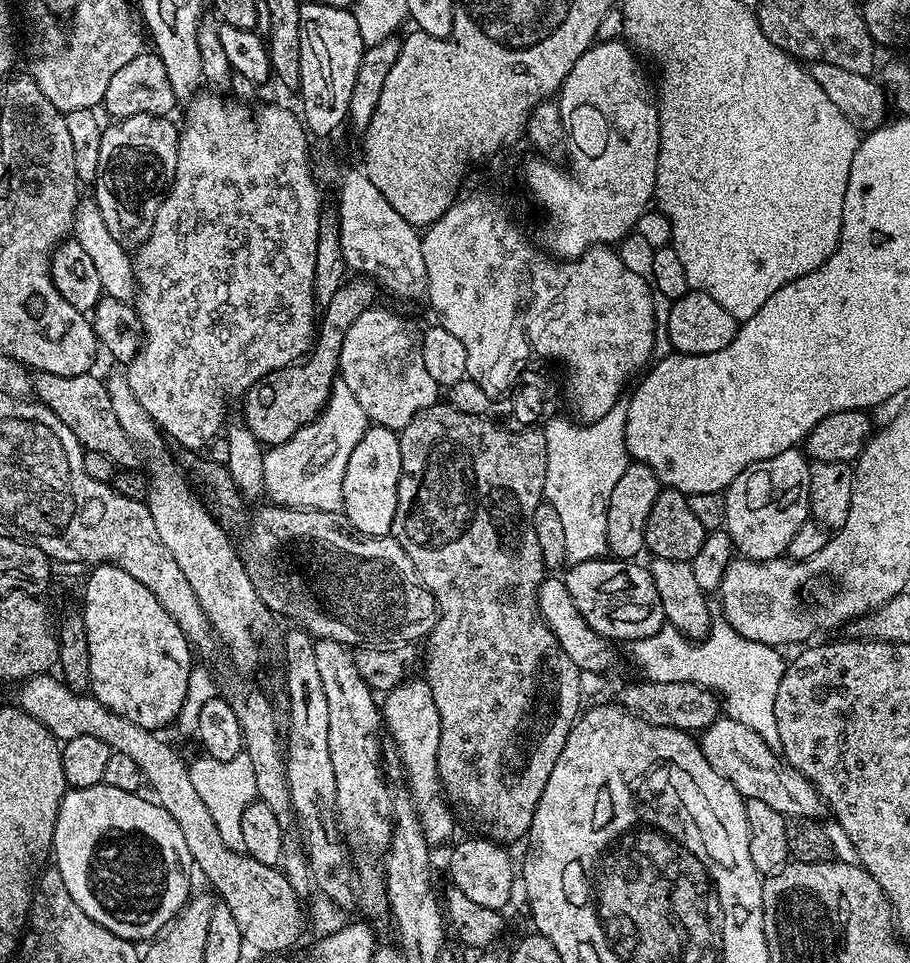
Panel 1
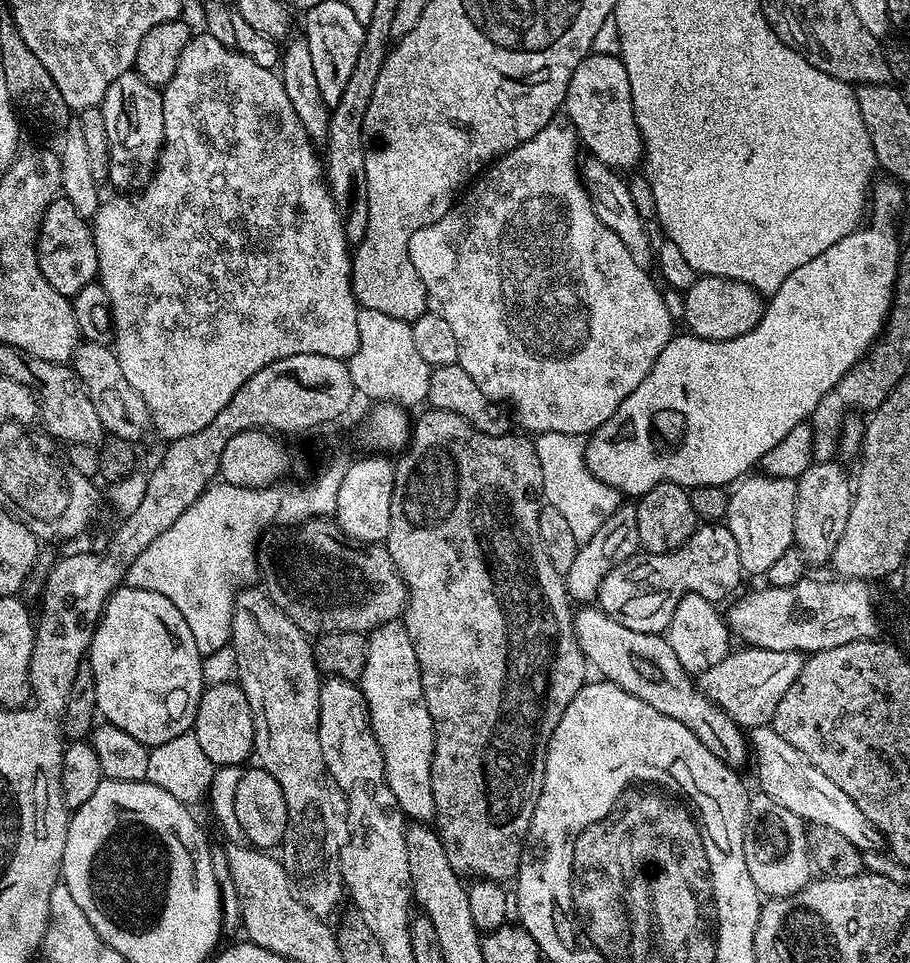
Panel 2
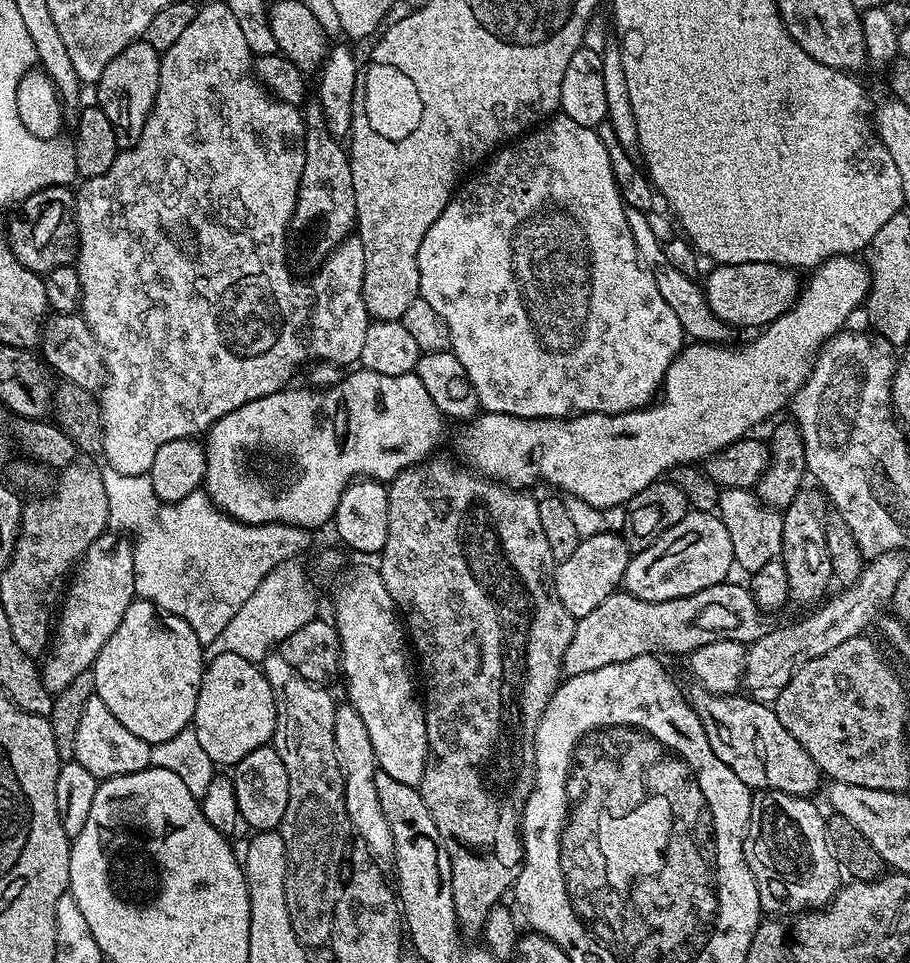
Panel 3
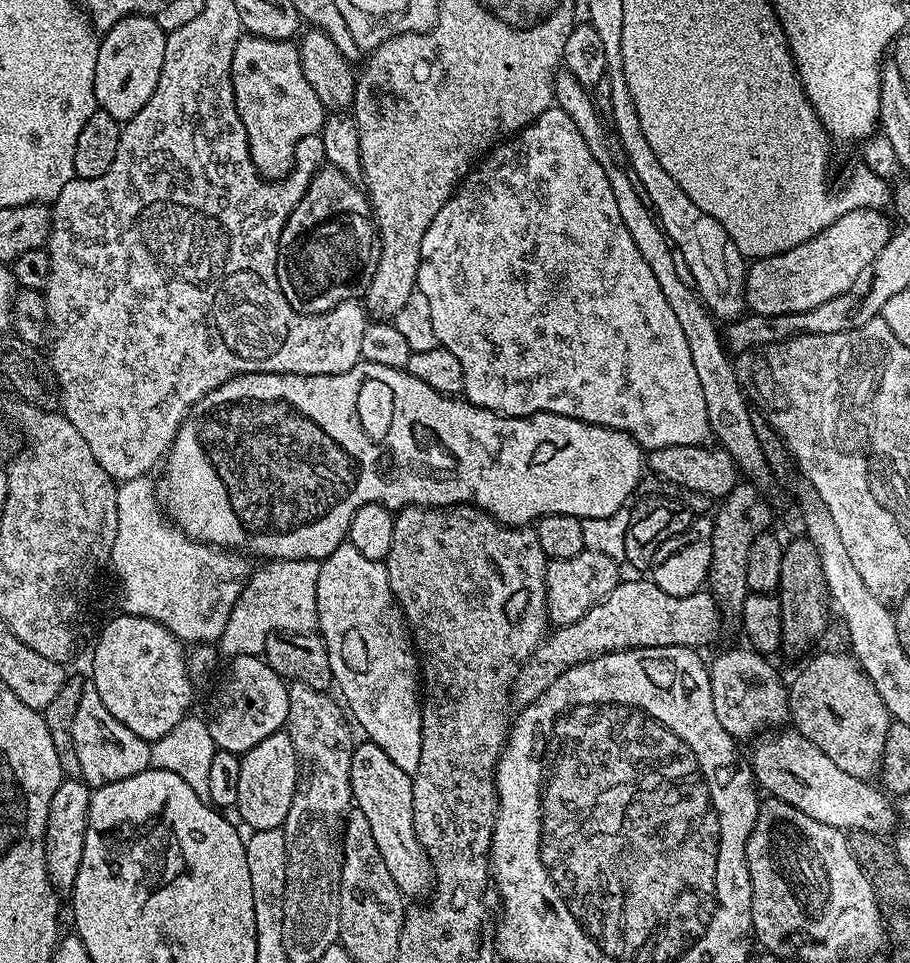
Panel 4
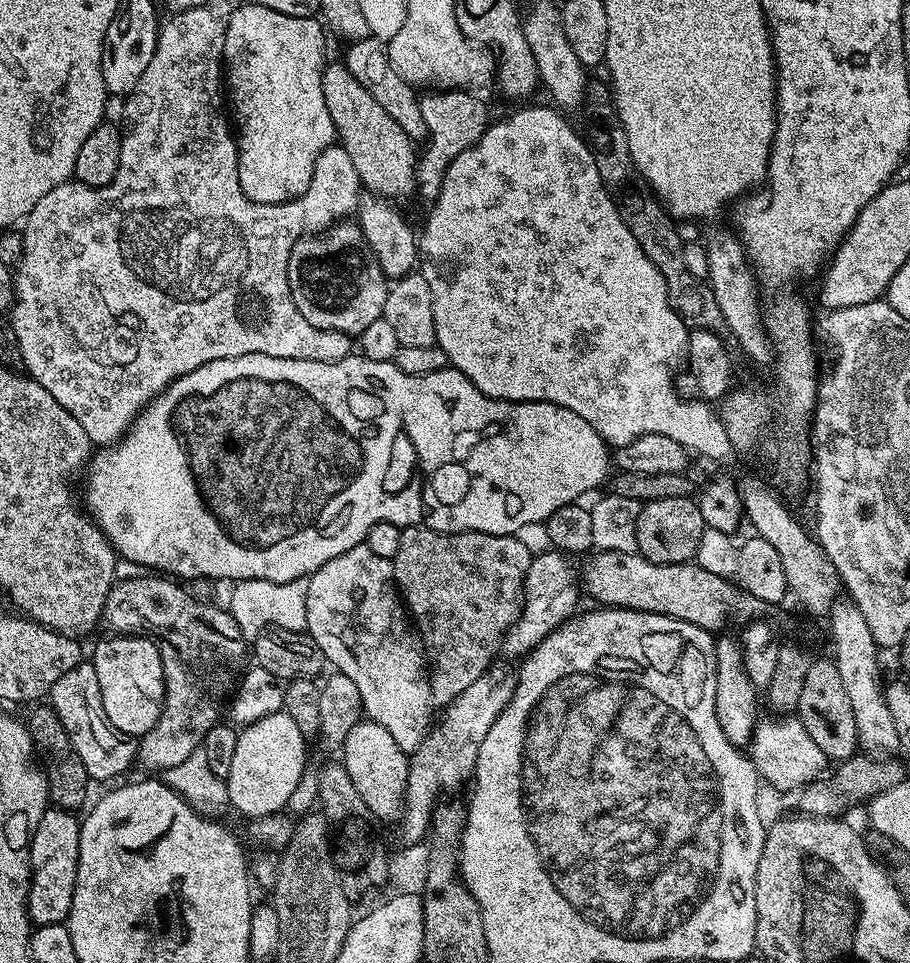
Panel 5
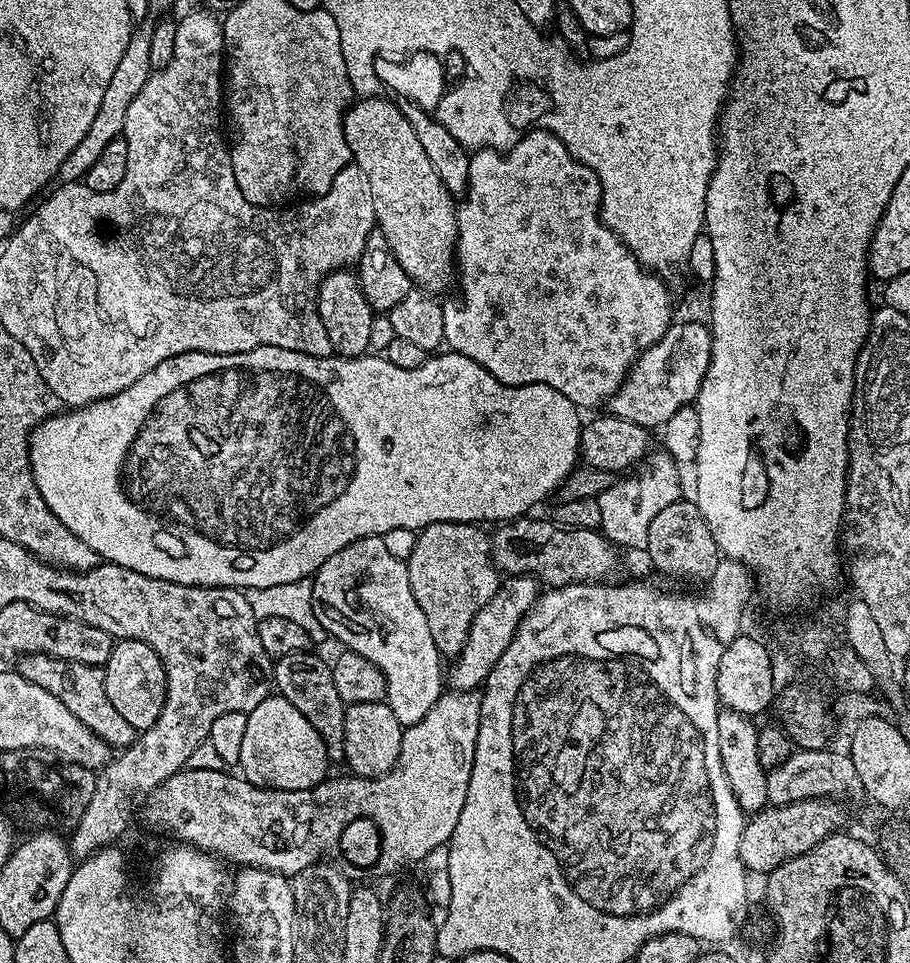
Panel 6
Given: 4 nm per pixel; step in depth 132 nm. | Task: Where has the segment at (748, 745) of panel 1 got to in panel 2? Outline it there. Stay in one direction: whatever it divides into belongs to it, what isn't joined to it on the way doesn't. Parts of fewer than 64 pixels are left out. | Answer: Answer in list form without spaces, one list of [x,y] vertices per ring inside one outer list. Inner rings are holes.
[[[770,726],[767,728],[754,728],[750,732],[750,756],[756,760],[756,780],[759,791],[764,792],[778,806],[786,806],[790,814],[798,814],[808,824],[818,826],[830,826],[830,830],[838,830],[838,834],[843,834],[848,841],[854,842],[858,849],[879,849],[882,844],[880,832],[858,810],[854,803],[854,798],[846,794],[846,790],[841,790],[833,780],[826,778],[818,766],[814,766],[790,742],[778,738],[778,734]]]

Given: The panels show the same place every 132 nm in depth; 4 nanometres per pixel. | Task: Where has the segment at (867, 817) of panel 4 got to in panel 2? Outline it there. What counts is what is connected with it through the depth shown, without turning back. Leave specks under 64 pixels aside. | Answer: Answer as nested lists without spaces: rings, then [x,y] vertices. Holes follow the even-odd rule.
[[[599,606],[577,607],[572,617],[572,625],[584,659],[595,671],[597,668],[599,675],[609,684],[616,684],[622,690],[634,694],[636,698],[642,698],[642,702],[674,718],[674,722],[682,722],[682,726],[691,730],[698,742],[702,742],[702,746],[706,746],[706,750],[714,753],[723,764],[741,766],[740,764],[749,763],[750,744],[746,739],[745,729],[734,723],[711,698],[700,691],[697,681],[682,666],[682,662],[678,662],[674,650],[670,650],[670,642],[663,635],[652,630],[641,630],[630,624],[621,624],[619,620],[607,616]]]

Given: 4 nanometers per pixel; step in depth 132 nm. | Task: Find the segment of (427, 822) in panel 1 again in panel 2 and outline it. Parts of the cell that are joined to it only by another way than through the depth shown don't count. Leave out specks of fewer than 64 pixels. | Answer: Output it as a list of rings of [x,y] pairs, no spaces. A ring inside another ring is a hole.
[[[400,620],[380,624],[367,633],[366,666],[358,681],[366,698],[374,738],[382,750],[386,782],[394,790],[405,817],[428,822],[436,815],[434,794],[430,790],[430,770],[434,754],[434,730],[430,710],[424,701],[422,678],[418,670],[418,654],[410,642],[410,634]]]

